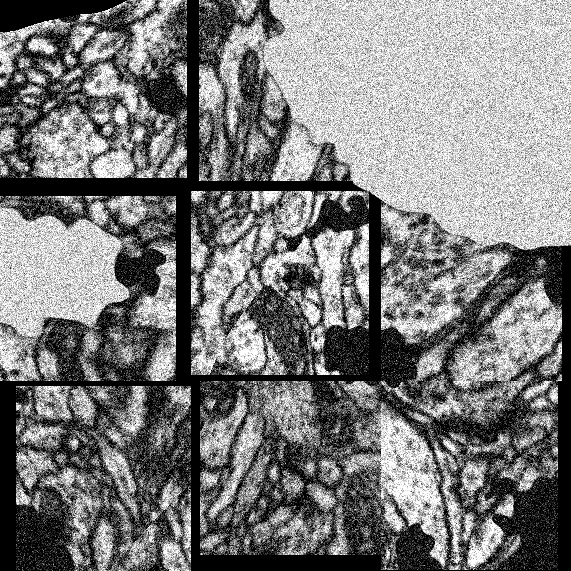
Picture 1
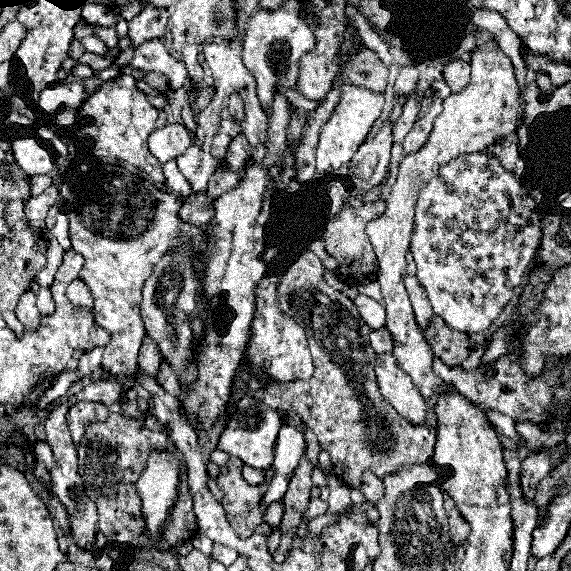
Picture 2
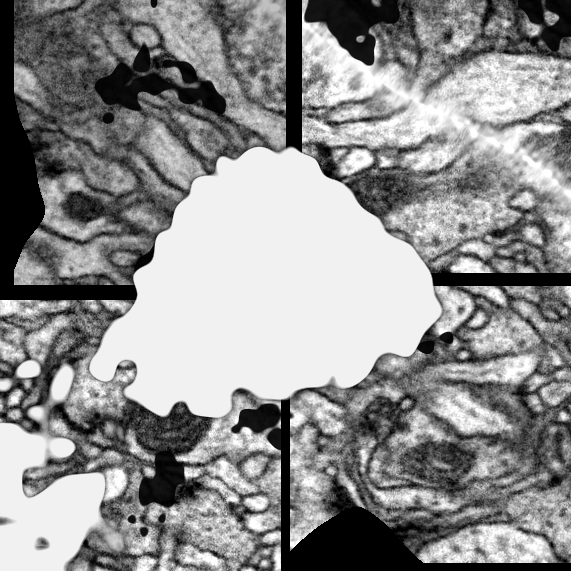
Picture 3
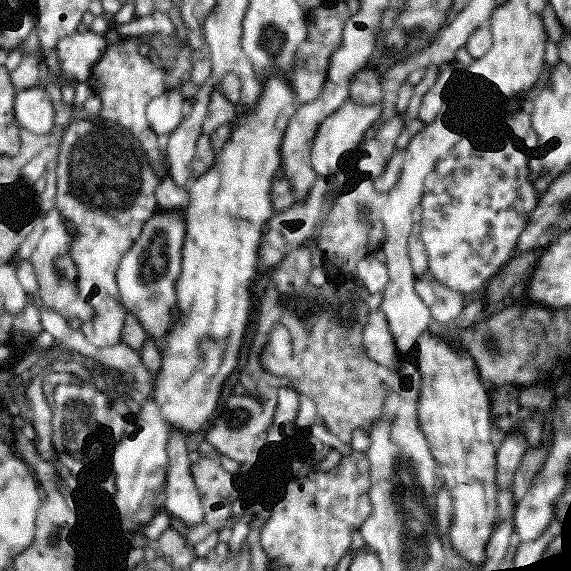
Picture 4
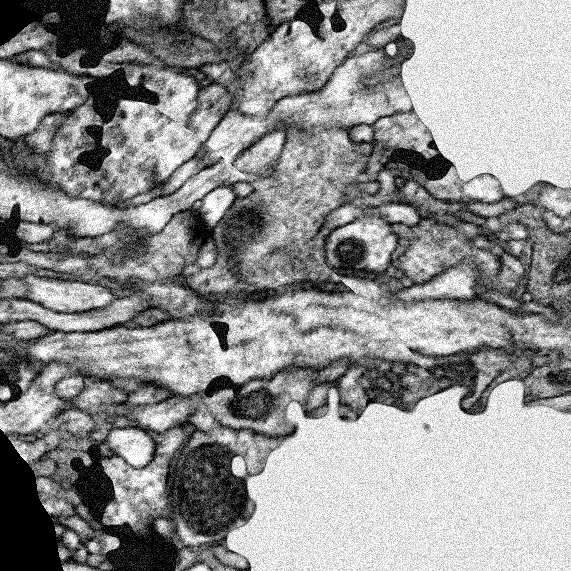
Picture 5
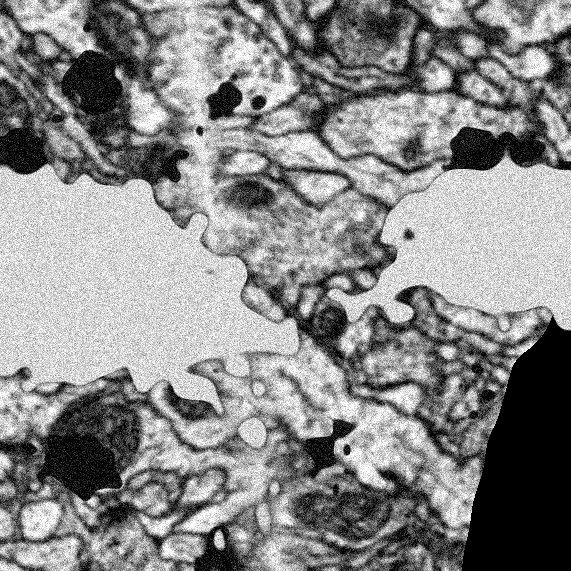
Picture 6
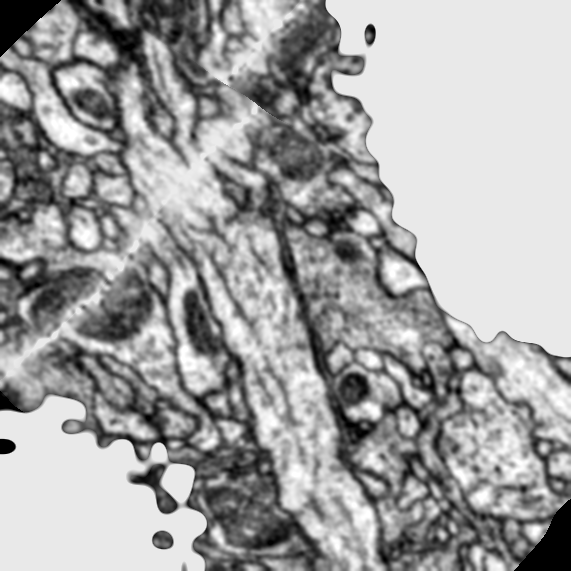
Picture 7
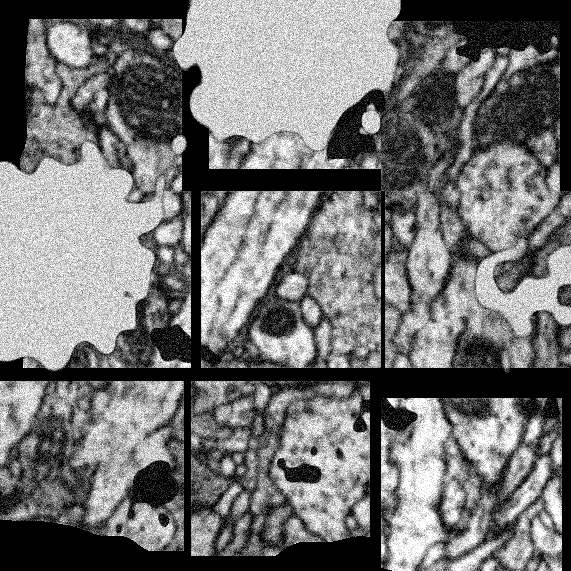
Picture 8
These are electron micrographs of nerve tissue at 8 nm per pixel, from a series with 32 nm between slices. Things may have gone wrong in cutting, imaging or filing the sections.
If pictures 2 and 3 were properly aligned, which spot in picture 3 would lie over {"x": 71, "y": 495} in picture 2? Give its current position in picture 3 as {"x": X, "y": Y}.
{"x": 458, "y": 499}

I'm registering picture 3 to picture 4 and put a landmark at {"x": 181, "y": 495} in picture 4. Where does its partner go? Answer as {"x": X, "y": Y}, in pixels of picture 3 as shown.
{"x": 504, "y": 374}

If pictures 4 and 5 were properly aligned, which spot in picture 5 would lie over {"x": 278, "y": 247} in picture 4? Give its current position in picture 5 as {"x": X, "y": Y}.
{"x": 196, "y": 303}

